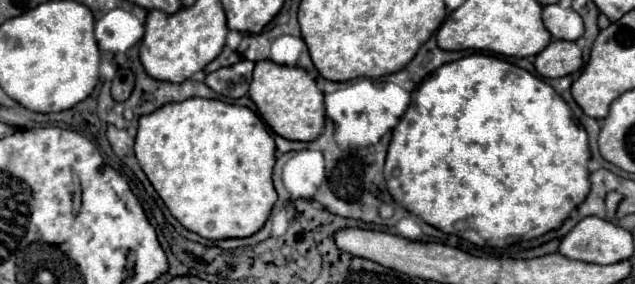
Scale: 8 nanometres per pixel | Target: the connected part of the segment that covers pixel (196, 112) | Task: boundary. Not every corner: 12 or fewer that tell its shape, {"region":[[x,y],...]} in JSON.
{"region":[[248,107],[140,117],[136,159],[204,239],[260,231],[276,145]]}

